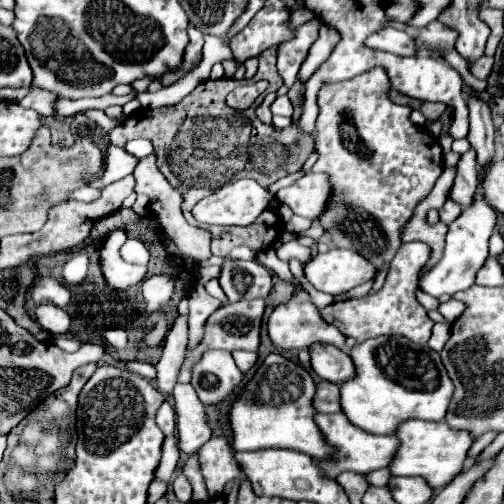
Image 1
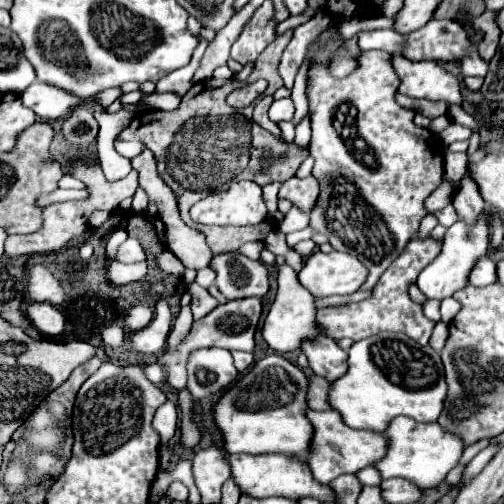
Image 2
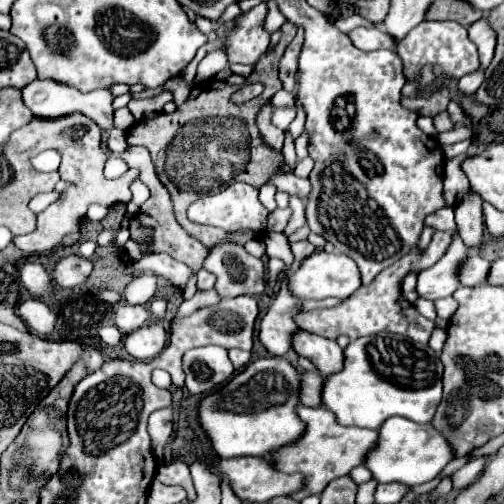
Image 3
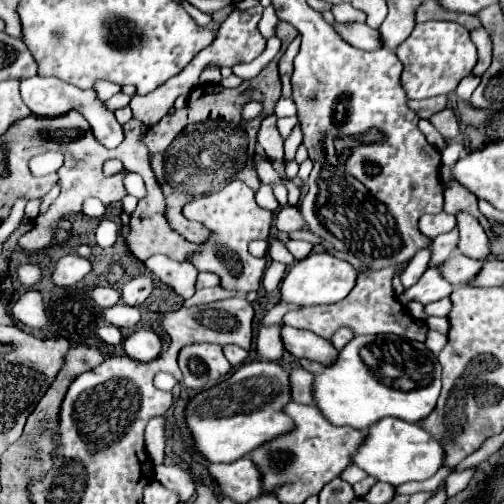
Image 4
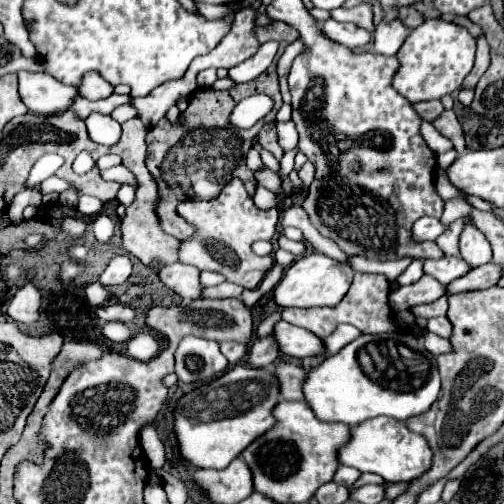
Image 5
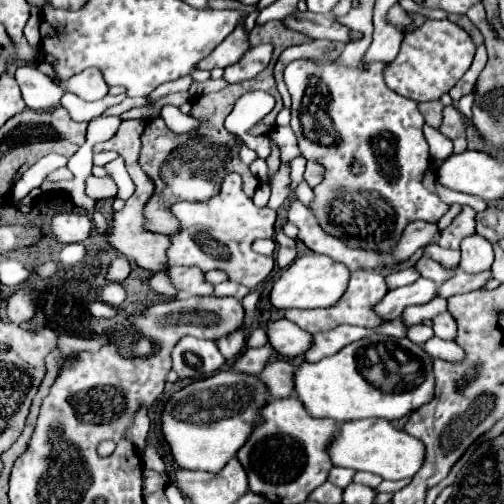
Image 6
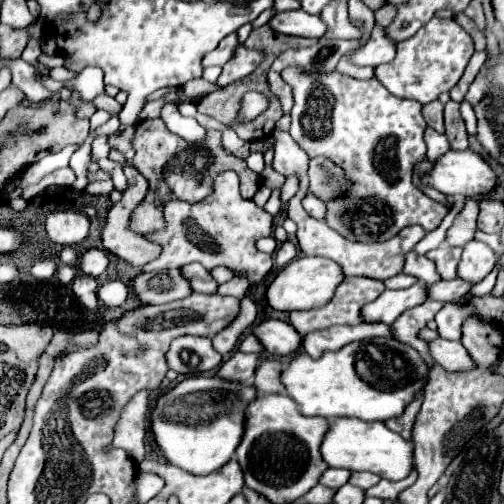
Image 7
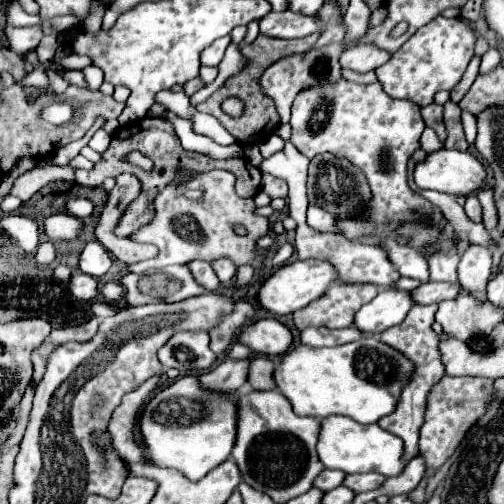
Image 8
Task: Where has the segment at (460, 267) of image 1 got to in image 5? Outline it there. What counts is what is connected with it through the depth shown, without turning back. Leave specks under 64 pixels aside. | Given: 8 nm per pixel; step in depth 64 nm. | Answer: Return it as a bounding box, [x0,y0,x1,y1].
[388,274,444,314]

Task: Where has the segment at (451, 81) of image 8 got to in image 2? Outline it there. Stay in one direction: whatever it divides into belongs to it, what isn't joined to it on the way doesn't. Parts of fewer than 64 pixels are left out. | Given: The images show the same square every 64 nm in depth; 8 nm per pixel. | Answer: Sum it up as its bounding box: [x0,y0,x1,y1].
[402,20,488,76]

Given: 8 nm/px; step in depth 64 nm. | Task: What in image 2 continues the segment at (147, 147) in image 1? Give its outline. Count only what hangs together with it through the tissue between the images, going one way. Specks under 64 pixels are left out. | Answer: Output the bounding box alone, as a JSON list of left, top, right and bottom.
[114,140,144,158]

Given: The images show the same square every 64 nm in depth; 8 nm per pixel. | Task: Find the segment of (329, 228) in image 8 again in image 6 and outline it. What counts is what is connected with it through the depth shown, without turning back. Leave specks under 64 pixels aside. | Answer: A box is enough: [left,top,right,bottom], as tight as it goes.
[296,184,314,208]

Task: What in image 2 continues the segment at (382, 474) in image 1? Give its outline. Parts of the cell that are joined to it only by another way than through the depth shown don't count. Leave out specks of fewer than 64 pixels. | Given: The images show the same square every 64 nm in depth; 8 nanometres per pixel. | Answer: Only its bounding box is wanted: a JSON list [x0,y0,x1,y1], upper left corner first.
[356,466,382,486]

